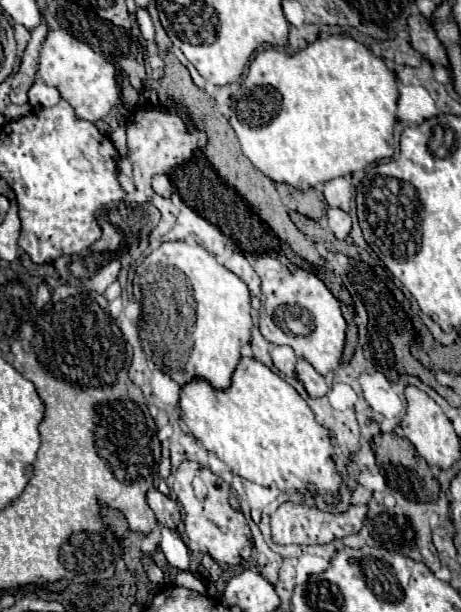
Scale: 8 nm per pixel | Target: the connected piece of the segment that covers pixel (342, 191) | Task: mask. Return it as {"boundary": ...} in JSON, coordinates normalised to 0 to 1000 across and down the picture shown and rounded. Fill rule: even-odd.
{"boundary":[[[729,291],[703,301],[703,324],[711,330],[711,337],[729,337],[746,346],[759,343],[759,330],[764,330],[764,310],[759,310],[759,297],[751,291]]]}

